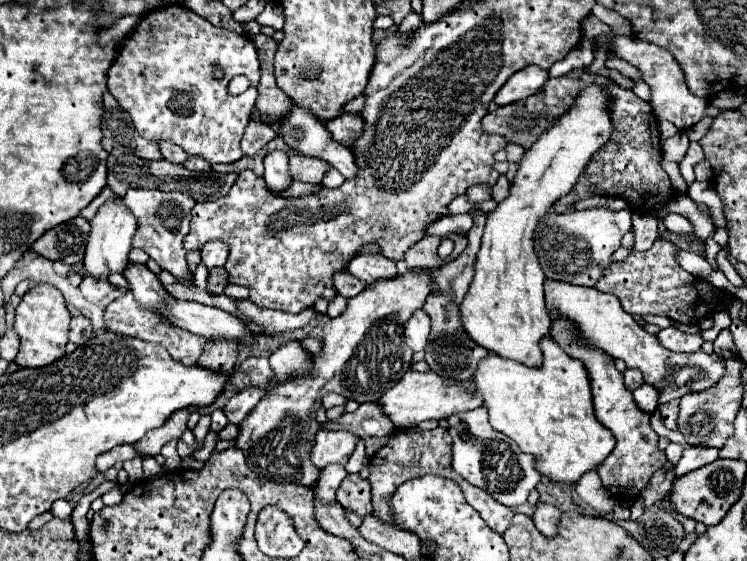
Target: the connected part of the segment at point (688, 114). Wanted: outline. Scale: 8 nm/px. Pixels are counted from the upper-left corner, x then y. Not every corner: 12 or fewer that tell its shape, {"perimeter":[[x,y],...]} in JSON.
{"perimeter":[[617,36],[613,54],[641,70],[659,118],[687,130],[709,100],[693,96],[671,52]]}

